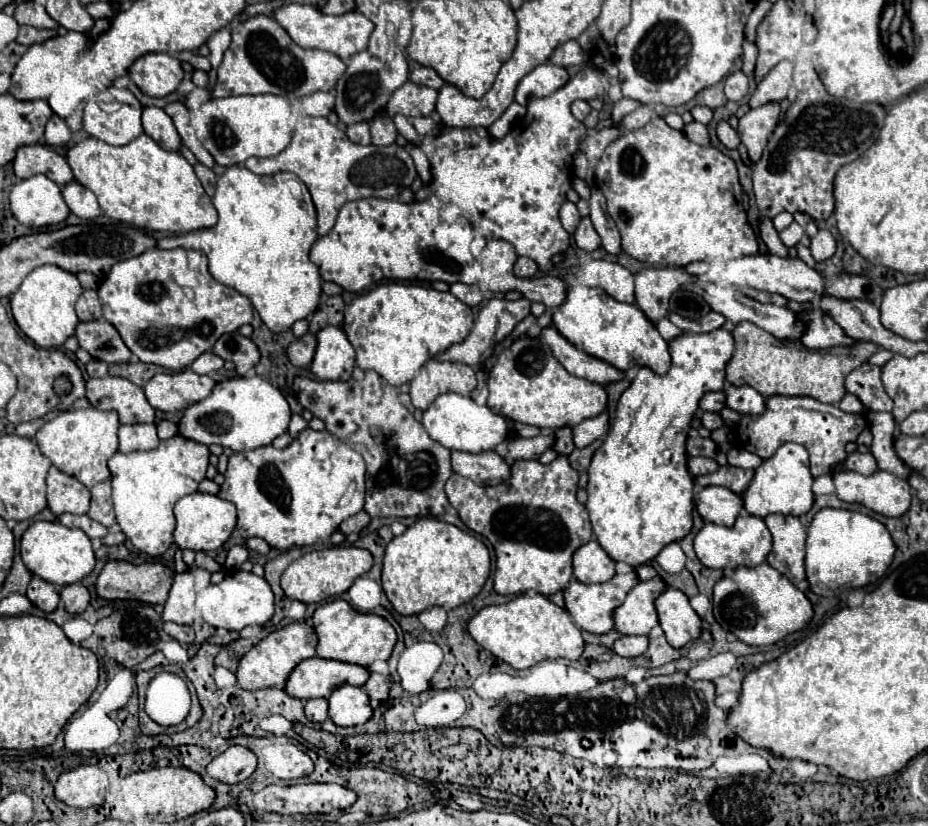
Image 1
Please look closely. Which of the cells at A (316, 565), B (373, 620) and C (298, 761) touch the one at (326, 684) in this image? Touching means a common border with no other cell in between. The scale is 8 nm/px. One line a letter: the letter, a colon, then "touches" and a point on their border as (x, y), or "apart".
A: apart
B: touches (342, 661)
C: apart

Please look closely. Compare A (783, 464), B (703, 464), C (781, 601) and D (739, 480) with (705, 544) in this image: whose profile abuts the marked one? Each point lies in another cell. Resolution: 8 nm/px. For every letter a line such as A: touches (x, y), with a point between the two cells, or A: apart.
A: touches (753, 515)
B: apart
C: touches (746, 567)
D: apart

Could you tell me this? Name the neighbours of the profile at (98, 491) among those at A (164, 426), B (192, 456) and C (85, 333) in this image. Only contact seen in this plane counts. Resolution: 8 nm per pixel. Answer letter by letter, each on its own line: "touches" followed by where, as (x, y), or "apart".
A: apart
B: touches (112, 502)
C: apart

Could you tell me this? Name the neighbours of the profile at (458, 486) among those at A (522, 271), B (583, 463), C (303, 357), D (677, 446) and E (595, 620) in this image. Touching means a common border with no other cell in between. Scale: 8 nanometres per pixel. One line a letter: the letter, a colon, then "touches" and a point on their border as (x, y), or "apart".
A: apart
B: touches (571, 465)
C: apart
D: touches (589, 520)
E: touches (569, 583)

